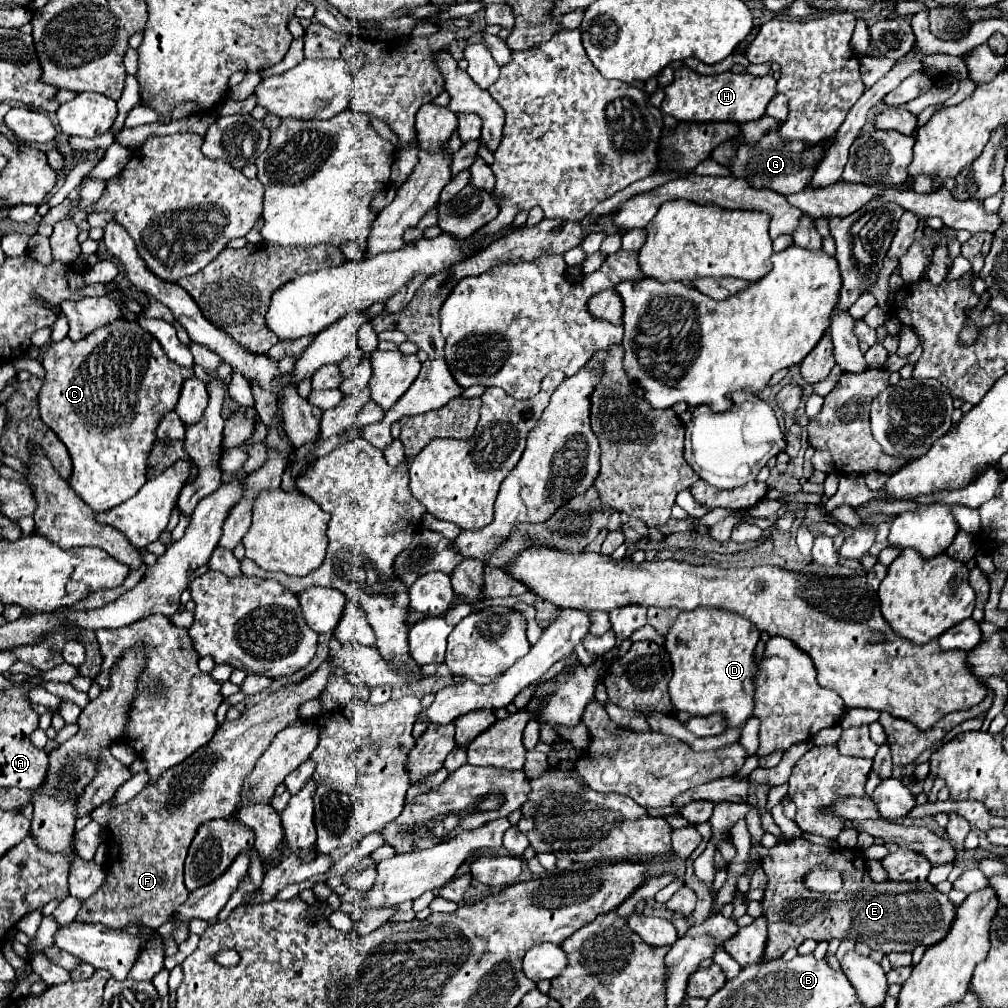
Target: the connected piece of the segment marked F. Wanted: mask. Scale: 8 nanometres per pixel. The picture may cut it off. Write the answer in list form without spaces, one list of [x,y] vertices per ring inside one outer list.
[[[327,658],[303,682],[283,686],[243,712],[239,720],[219,726],[209,744],[197,750],[197,754],[191,754],[181,766],[169,770],[157,786],[147,786],[125,806],[111,806],[107,802],[93,810],[93,822],[109,824],[109,878],[93,898],[85,900],[77,920],[101,922],[107,928],[123,928],[131,920],[141,920],[147,926],[159,928],[171,918],[189,898],[183,880],[183,862],[195,830],[207,820],[235,814],[245,778],[253,772],[255,762],[271,746],[277,732],[291,722],[299,722],[301,704],[319,698],[327,688],[329,676],[343,674],[347,674],[345,668],[341,670],[341,666],[335,666]]]

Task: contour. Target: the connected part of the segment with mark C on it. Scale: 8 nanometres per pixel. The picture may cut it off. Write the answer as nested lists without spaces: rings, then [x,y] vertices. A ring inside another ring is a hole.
[[[115,320],[77,342],[69,338],[55,342],[45,350],[41,364],[47,370],[39,392],[41,420],[69,448],[73,460],[69,484],[77,496],[93,512],[109,510],[135,496],[147,482],[147,464],[151,448],[157,442],[157,426],[167,412],[175,410],[181,386],[195,376],[193,370],[171,362],[157,338],[147,334],[135,320]]]

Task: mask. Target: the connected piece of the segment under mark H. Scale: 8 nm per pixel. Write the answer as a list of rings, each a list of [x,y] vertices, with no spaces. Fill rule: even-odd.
[[[691,68],[675,70],[675,80],[665,86],[665,100],[661,104],[661,112],[673,116],[677,122],[749,122],[757,120],[765,114],[765,106],[775,96],[775,78],[767,76],[751,76],[751,74],[733,74],[723,72],[715,76],[701,76]]]

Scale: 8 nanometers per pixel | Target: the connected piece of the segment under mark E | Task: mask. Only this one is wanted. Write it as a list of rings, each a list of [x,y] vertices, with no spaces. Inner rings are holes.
[[[795,838],[795,840],[789,840],[789,842],[781,842],[781,844],[777,844],[763,860],[761,860],[761,868],[765,870],[765,874],[767,874],[767,888],[765,888],[765,896],[763,896],[763,900],[761,900],[761,906],[763,906],[763,914],[765,914],[765,918],[767,918],[767,922],[769,922],[769,936],[767,936],[767,944],[765,944],[765,952],[763,952],[763,960],[777,960],[777,958],[781,958],[783,956],[783,952],[787,950],[787,948],[797,948],[803,940],[807,940],[807,938],[813,938],[813,940],[817,940],[817,942],[823,942],[823,940],[833,940],[833,938],[837,938],[837,940],[853,940],[855,944],[857,942],[863,942],[863,944],[867,944],[871,950],[879,950],[879,952],[883,952],[883,954],[889,954],[889,952],[911,952],[915,946],[919,946],[919,944],[925,944],[925,946],[931,946],[931,942],[939,942],[943,936],[945,936],[945,930],[949,930],[949,922],[953,920],[953,910],[955,910],[955,906],[953,906],[953,902],[945,896],[945,894],[939,894],[937,892],[937,888],[933,886],[933,884],[929,884],[927,880],[925,882],[915,882],[915,884],[911,884],[911,882],[873,882],[871,878],[869,878],[869,874],[867,874],[867,866],[865,866],[865,860],[863,860],[863,854],[861,854],[861,850],[857,850],[857,848],[827,848],[827,846],[819,846],[819,844],[813,844],[813,842],[809,842],[809,840],[805,840],[805,838]],[[819,864],[825,864],[825,866],[829,866],[829,868],[835,868],[837,872],[841,872],[841,878],[843,878],[843,890],[841,890],[841,894],[845,894],[845,896],[849,896],[849,900],[843,900],[841,898],[841,902],[835,902],[835,900],[831,900],[829,896],[833,896],[833,894],[827,894],[827,892],[815,892],[815,890],[809,890],[807,886],[805,886],[805,876],[813,870],[813,866],[819,866]]]

